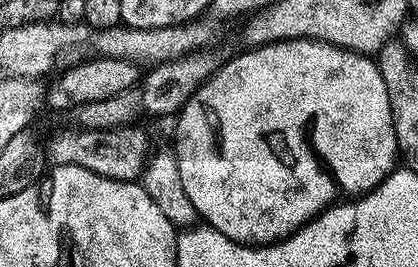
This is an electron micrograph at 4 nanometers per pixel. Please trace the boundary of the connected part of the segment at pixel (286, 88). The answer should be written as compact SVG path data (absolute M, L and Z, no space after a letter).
M280 41L274 45L265 45L261 49L242 52L242 57L234 61L226 60L221 68L204 81L187 99L187 103L176 114L177 142L171 146L179 167L179 179L183 179L183 191L187 191L187 199L195 206L198 218L208 228L227 235L227 239L238 241L240 245L274 245L290 237L295 230L302 229L314 217L345 199L356 199L362 193L369 193L383 179L387 179L399 161L397 136L393 126L393 112L387 95L387 87L383 83L383 75L379 71L376 60L364 53L352 53L350 49L340 49L326 41Z

